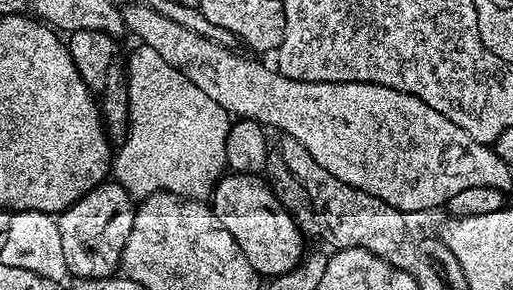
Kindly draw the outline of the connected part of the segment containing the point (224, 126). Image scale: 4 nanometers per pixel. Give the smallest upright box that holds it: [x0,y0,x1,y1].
[112,45,232,201]

